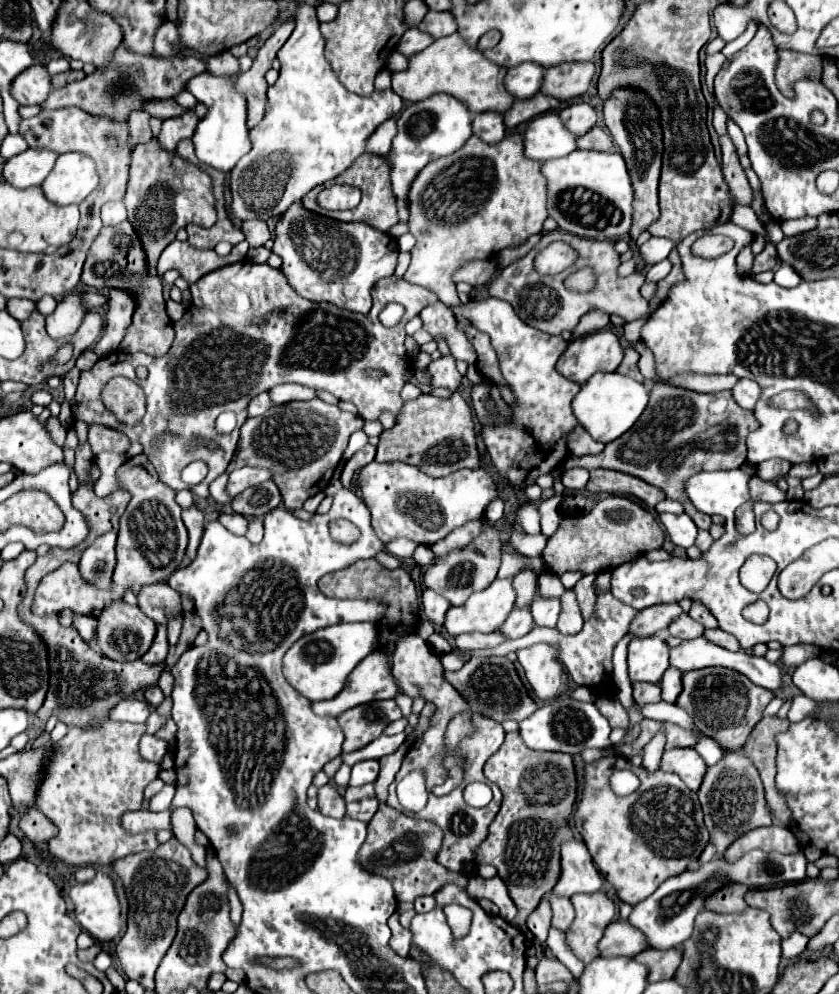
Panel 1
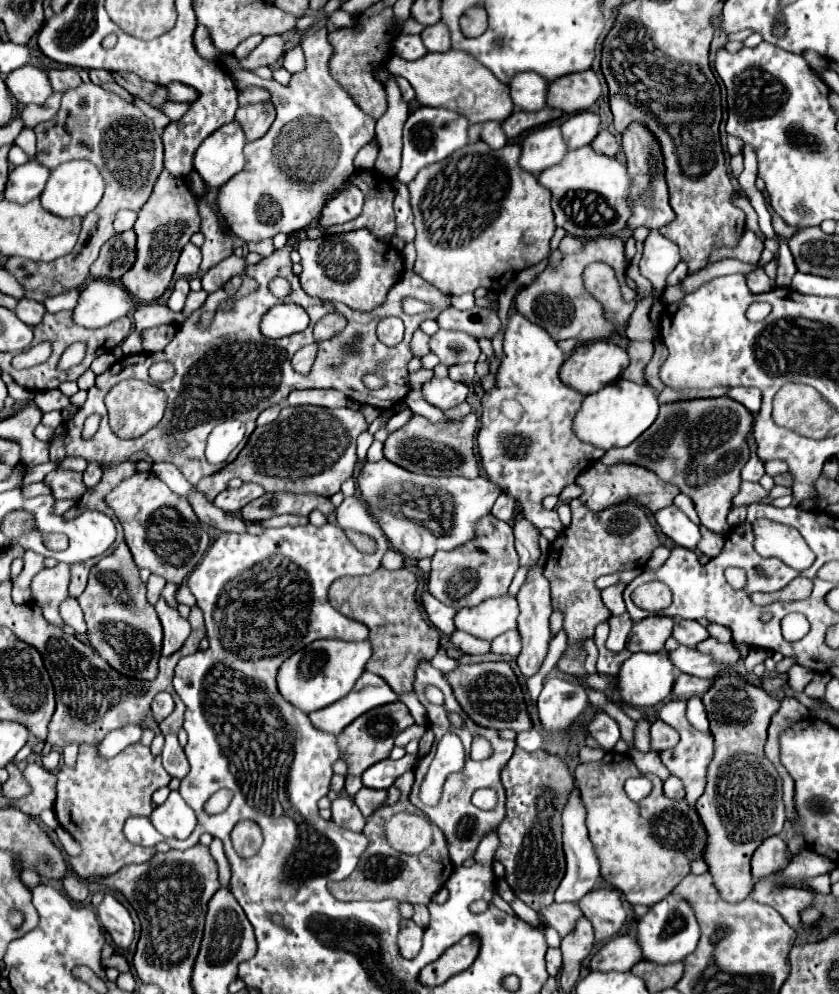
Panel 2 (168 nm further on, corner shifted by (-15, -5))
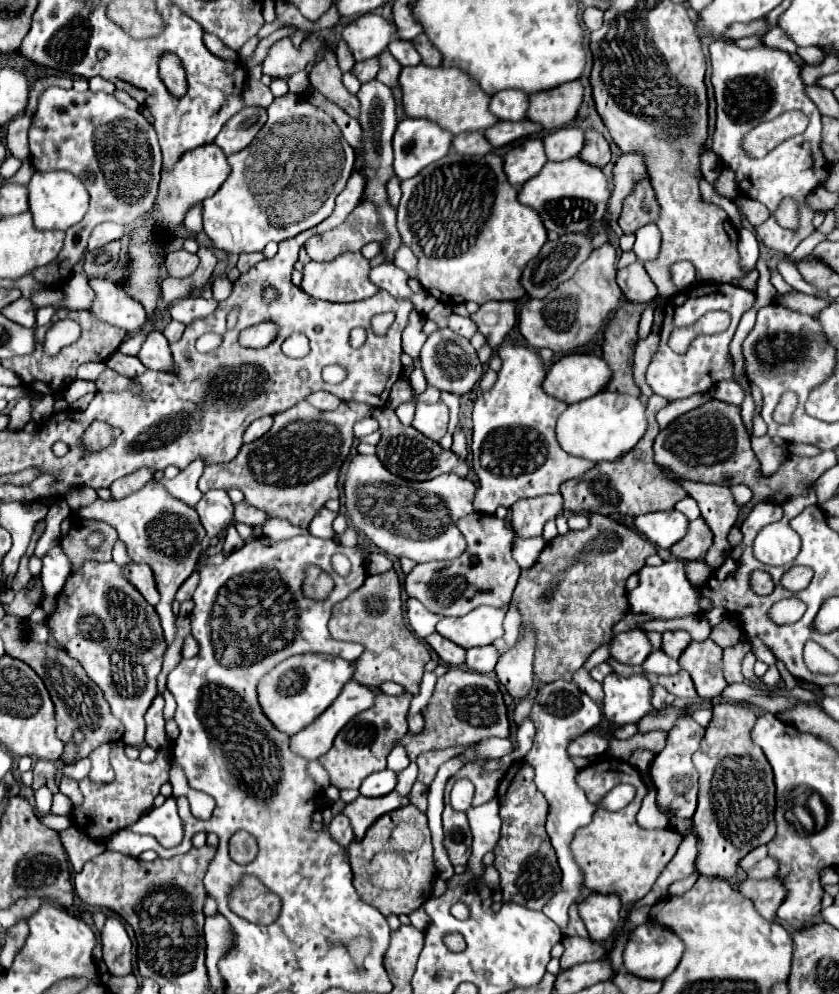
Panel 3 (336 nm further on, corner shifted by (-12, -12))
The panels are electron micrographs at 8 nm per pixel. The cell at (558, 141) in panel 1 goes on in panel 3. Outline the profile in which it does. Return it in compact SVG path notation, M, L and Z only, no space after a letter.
M529 138L517 146L513 146L505 154L505 174L513 186L523 186L527 180L537 176L541 168L547 164L547 154L543 142L539 138Z

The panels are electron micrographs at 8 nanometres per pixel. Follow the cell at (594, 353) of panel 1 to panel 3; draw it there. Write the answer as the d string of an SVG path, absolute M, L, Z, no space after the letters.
M569 354L557 360L545 378L543 388L549 396L575 404L599 394L611 380L611 368L599 356Z

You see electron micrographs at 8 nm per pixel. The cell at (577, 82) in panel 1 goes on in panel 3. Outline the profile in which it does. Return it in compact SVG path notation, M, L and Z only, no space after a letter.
M573 80L567 84L561 84L553 90L537 92L529 96L529 120L537 120L547 130L563 128L567 122L571 122L581 104L583 104L585 88L581 80Z

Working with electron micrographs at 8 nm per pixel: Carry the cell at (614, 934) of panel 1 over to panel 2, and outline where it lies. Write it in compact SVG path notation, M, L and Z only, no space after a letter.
M632 935L610 939L588 963L590 971L630 971L642 961L640 945Z

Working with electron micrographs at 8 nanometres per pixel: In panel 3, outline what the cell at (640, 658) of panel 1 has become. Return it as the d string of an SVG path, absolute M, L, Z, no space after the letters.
M613 672L605 676L603 692L603 716L619 726L639 722L653 708L653 684L645 672L631 676L619 676Z

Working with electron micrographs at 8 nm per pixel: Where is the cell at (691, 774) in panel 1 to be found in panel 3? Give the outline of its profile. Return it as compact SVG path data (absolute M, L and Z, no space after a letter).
M689 714L681 716L669 730L667 746L655 756L651 764L651 778L657 788L657 804L669 808L677 818L691 818L697 808L697 770L691 762L691 756L699 750L703 736L703 726L699 726Z

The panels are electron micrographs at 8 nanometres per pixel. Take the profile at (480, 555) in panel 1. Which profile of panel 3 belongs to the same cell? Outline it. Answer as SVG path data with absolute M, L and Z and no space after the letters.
M479 512L461 518L457 526L467 540L467 550L457 560L417 564L405 578L405 592L421 600L433 614L439 616L465 616L481 604L505 608L521 572L519 564L511 556L511 528L505 524L505 520Z

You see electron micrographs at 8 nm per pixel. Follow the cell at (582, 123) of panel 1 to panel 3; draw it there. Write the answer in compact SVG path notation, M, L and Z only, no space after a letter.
M561 128L549 132L545 138L545 150L549 152L549 160L569 160L579 156L585 142L585 132L581 128Z

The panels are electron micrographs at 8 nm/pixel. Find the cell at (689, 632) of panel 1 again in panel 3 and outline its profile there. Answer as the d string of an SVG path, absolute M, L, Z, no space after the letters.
M675 630L675 632L665 632L663 634L663 652L669 654L671 658L679 658L683 650L689 646L691 636L685 630Z

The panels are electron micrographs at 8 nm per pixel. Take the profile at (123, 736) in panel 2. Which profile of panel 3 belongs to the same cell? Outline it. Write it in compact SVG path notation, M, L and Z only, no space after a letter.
M83 758L73 766L63 766L63 776L71 776L75 780L81 780L81 778L85 778L89 774L89 770L91 770L91 760Z

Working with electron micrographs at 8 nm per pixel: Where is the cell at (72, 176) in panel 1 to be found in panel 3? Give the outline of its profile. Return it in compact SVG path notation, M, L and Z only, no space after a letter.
M35 172L29 188L29 210L33 214L33 224L41 230L67 230L73 224L81 222L89 210L89 192L85 184L71 172Z

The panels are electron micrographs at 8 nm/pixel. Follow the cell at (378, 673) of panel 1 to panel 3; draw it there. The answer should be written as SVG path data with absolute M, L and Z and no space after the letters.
M351 680L351 682L345 684L345 688L341 690L341 696L337 696L337 700L335 700L313 724L309 724L307 728L303 728L301 732L297 732L297 734L291 736L293 752L305 756L307 760L317 760L319 756L323 756L325 752L329 752L329 748L333 746L333 740L335 740L335 736L339 734L339 730L341 730L351 718L355 718L359 712L369 710L369 708L373 706L373 702L375 702L375 694L373 694L367 686L359 684L357 680Z

